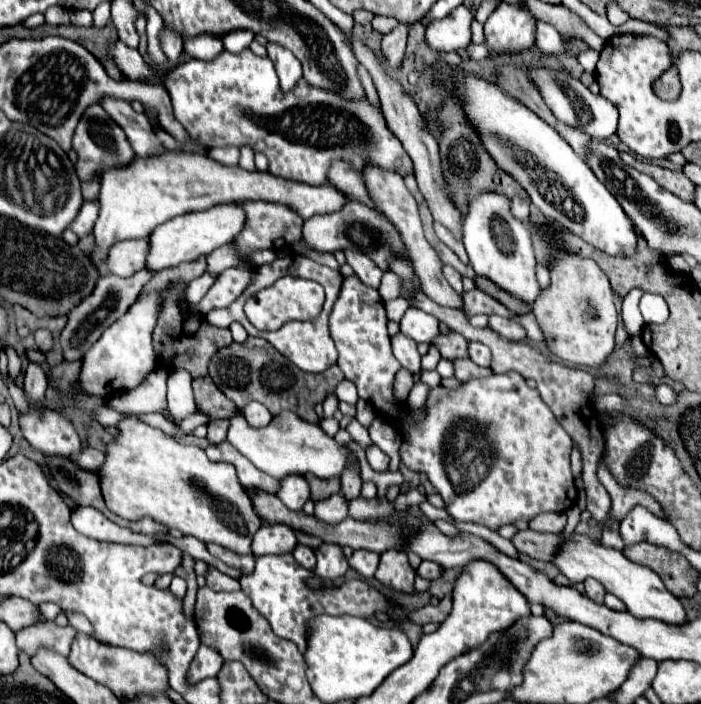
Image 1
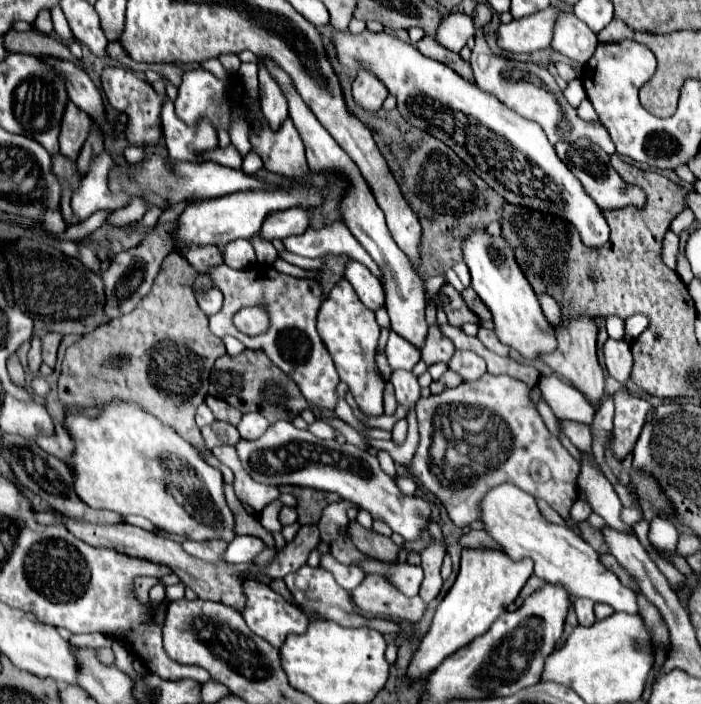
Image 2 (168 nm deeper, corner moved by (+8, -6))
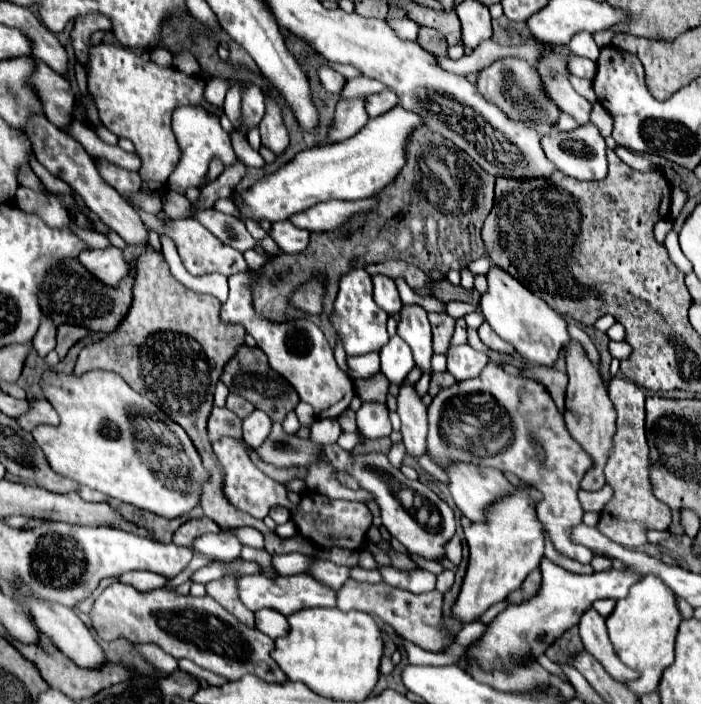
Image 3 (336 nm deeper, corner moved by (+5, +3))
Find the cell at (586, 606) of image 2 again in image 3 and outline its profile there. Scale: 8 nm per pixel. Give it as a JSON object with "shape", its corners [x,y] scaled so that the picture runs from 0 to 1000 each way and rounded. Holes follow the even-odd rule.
{"shape":[[[840,864],[829,875],[826,898],[829,898],[829,909],[832,909],[835,923],[843,926],[860,943],[860,949],[869,955],[869,960],[874,966],[894,974],[897,969],[912,963],[909,955],[894,949],[892,943],[886,943],[886,938],[874,926],[874,915],[866,903],[866,892],[863,892],[863,878],[857,878],[846,864]]]}

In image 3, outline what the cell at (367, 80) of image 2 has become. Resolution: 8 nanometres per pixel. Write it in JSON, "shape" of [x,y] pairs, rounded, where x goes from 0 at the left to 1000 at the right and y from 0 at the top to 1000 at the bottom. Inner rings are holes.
{"shape":[[[521,139],[486,142],[481,148],[478,168],[469,176],[466,205],[478,205],[478,202],[486,202],[492,196],[501,196],[524,176],[524,170],[526,170],[526,165],[521,159]]]}

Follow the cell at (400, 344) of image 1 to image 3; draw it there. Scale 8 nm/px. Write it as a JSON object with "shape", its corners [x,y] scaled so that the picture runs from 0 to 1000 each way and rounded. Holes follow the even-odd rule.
{"shape":[[[572,545],[566,571],[578,645],[589,653],[609,648],[609,580],[603,577],[592,551],[583,545]]]}

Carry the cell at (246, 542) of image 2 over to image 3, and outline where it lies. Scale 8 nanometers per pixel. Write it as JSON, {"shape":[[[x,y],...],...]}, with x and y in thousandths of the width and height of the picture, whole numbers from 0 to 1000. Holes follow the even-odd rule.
{"shape":[[[324,756],[290,759],[275,767],[272,781],[275,781],[275,795],[270,798],[270,807],[264,813],[258,813],[252,821],[241,824],[238,831],[243,834],[251,835],[258,831],[258,827],[271,821],[278,810],[284,810],[301,798],[330,798],[330,795],[341,793],[344,770]]]}

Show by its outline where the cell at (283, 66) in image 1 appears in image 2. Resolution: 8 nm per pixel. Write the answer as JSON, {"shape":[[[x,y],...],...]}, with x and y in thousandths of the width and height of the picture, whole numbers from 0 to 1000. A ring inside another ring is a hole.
{"shape":[[[371,92],[371,141],[374,141],[374,161],[382,169],[388,183],[397,183],[397,178],[411,166],[411,143],[408,132],[402,129],[399,118],[382,104],[382,98]]]}

